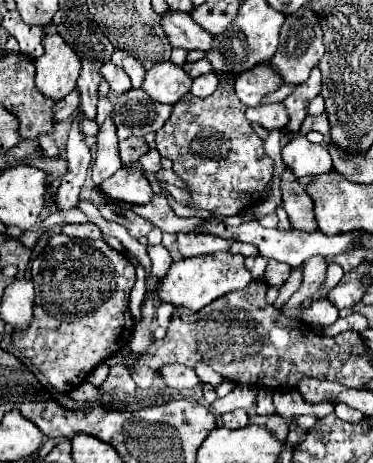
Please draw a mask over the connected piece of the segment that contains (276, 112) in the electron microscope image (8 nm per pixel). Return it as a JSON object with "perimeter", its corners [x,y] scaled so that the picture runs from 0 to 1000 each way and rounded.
{"perimeter":[[[756,222],[692,227],[686,235],[660,235],[660,257],[702,270],[713,279],[751,279],[772,266],[772,244],[761,244]]]}

